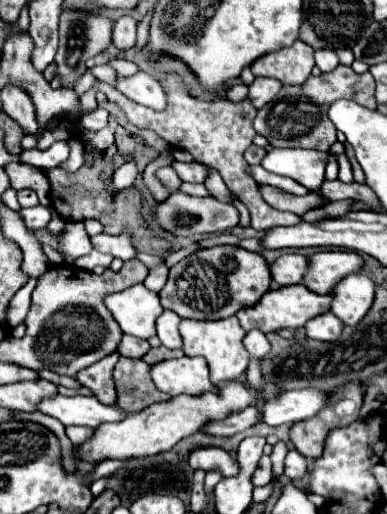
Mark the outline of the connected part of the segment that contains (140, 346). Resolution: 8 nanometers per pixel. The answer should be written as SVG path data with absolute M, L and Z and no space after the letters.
M128 334L122 336L122 342L118 346L118 354L126 358L142 358L150 350L150 344L140 338L132 338Z

